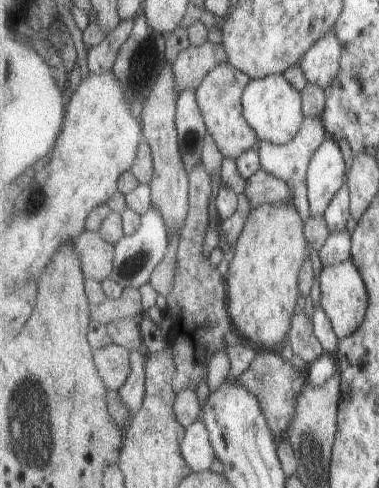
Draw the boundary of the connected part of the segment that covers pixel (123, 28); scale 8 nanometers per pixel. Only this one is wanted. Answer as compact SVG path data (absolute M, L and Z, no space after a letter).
M124 19L122 24L112 34L106 36L101 44L91 48L88 54L91 74L114 72L121 50L130 40L136 25L137 19Z

